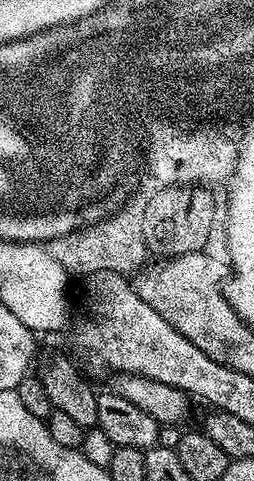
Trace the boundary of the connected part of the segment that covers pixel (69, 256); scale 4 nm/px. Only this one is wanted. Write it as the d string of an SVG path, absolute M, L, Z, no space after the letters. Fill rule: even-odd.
M135 210L128 216L123 215L115 214L94 227L67 233L63 237L57 237L56 240L50 241L49 247L53 258L72 277L80 276L80 278L92 276L93 273L101 270L131 274L142 269L149 260L145 234L143 233L143 213Z

